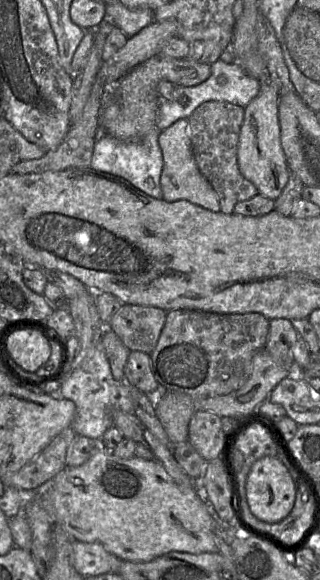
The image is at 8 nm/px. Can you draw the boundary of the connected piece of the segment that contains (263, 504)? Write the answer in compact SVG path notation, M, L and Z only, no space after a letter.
M267 456L253 464L246 481L246 499L257 519L267 523L283 520L292 511L298 495L296 478L280 459Z

